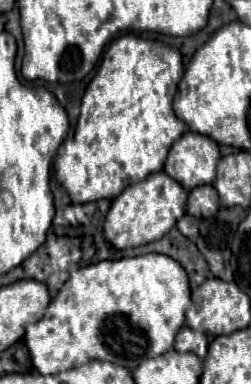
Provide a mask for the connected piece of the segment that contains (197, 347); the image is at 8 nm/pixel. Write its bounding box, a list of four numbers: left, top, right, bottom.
[175,326,207,358]

